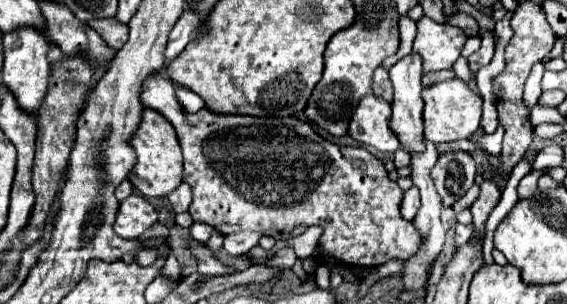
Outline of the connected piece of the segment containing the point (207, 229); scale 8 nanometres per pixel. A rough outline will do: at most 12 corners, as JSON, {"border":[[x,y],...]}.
{"border":[[194,222],[189,230],[192,238],[206,243],[214,232],[211,226]]}

